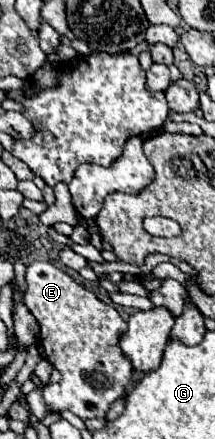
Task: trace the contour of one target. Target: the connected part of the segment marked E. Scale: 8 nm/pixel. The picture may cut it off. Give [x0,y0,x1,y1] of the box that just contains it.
[25,261,133,419]

